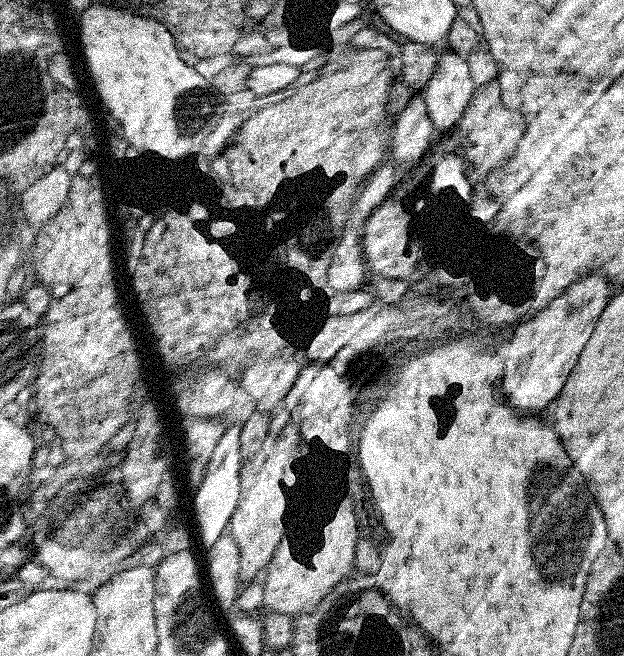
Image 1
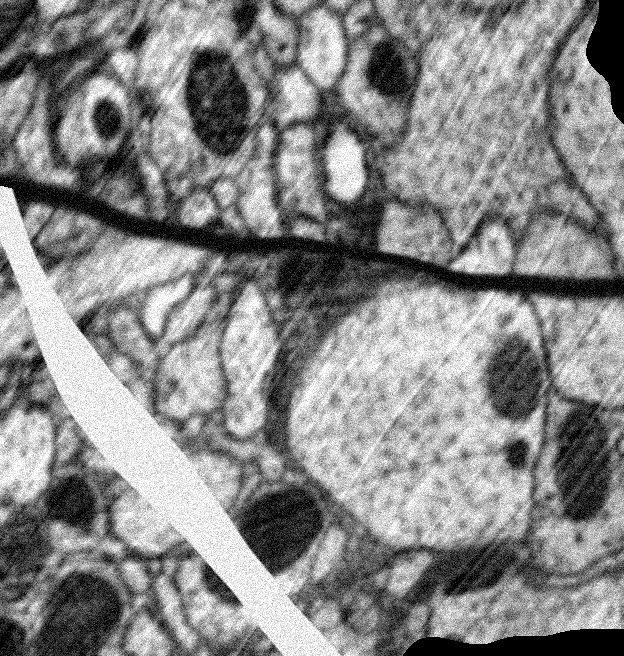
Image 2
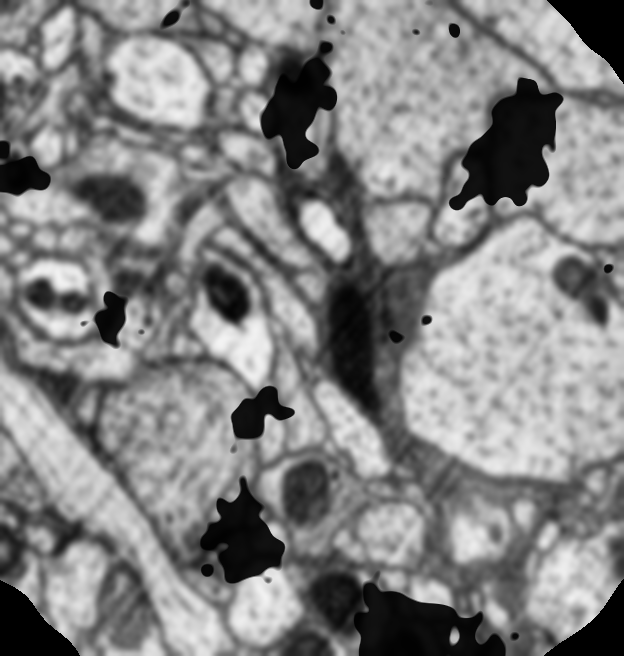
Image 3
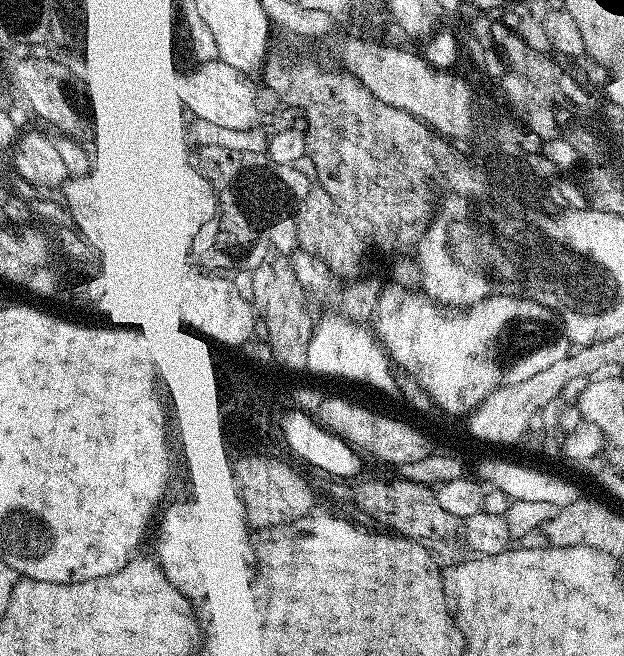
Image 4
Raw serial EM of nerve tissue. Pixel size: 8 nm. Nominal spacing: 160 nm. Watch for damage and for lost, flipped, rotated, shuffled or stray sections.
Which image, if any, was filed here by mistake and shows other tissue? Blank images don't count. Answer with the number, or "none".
none

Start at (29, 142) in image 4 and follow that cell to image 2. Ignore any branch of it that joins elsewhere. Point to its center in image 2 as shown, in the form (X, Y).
(147, 638)

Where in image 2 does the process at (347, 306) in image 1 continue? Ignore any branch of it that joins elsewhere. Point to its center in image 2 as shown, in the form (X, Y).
(198, 209)

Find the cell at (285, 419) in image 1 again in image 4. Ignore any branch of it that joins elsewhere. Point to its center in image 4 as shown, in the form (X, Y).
(278, 294)

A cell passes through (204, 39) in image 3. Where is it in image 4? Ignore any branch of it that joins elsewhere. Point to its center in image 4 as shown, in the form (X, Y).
(523, 516)

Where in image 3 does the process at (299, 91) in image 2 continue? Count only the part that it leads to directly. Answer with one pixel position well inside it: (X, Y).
(251, 153)

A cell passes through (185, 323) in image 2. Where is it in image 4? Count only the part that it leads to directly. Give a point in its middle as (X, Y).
(283, 231)

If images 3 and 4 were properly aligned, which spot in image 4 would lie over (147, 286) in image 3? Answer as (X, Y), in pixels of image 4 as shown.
(450, 385)

